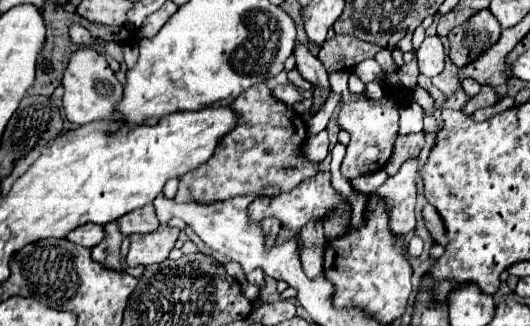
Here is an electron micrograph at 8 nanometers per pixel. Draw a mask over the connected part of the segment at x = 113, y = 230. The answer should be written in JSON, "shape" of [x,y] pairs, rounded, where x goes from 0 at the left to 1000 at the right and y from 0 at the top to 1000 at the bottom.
{"shape":[[[221,678],[206,684],[198,696],[198,733],[172,764],[172,794],[194,813],[198,825],[232,831],[228,825],[228,739],[232,739],[232,721],[225,709]]]}

